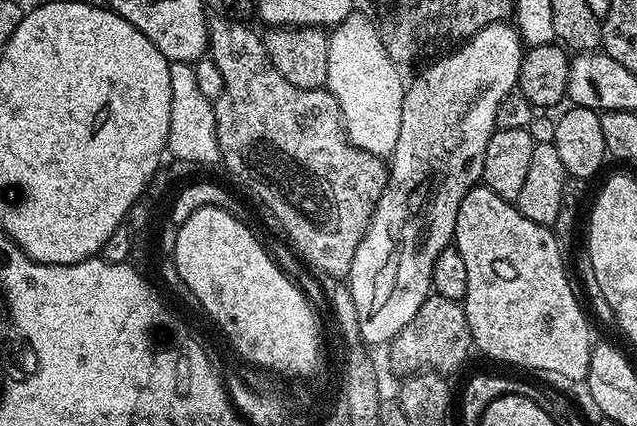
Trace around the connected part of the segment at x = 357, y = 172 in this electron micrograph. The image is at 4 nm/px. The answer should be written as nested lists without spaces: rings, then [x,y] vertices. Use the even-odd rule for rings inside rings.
[[[226,18],[212,19],[209,24],[209,58],[221,70],[223,79],[223,92],[213,101],[215,105],[215,141],[219,147],[219,160],[227,167],[227,172],[279,223],[279,228],[284,232],[286,243],[290,245],[296,256],[303,262],[308,269],[314,270],[320,277],[343,278],[351,271],[351,263],[355,257],[355,251],[362,238],[368,232],[371,219],[374,215],[379,202],[379,196],[387,186],[389,175],[388,165],[384,157],[376,156],[372,152],[367,152],[364,148],[351,142],[344,127],[343,111],[339,108],[339,98],[334,96],[326,87],[321,88],[298,88],[293,86],[293,82],[285,82],[281,74],[269,62],[267,47],[263,44],[263,36],[255,33],[253,29],[247,28],[246,23],[232,22]]]

